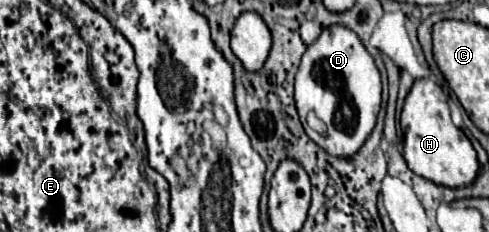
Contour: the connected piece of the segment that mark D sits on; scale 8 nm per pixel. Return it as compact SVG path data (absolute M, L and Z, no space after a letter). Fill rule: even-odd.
M344 25L326 27L318 41L312 43L304 53L294 87L298 115L308 137L336 157L354 155L374 129L382 101L380 71L372 55L362 45L360 37ZM308 111L314 111L316 117L324 121L326 133L310 129L310 125L306 123Z

